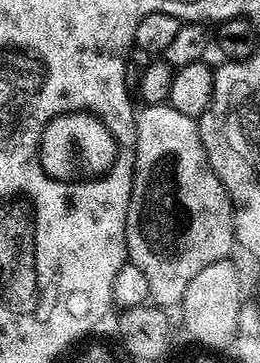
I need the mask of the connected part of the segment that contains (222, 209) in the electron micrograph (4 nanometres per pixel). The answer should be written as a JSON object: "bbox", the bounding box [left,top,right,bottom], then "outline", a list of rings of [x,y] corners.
{"bbox":[126,103,235,305],"outline":[[[166,103],[143,106],[137,112],[134,121],[134,180],[132,181],[132,193],[130,194],[128,217],[126,218],[126,254],[129,262],[134,263],[136,268],[140,269],[148,279],[149,298],[160,305],[181,303],[184,293],[192,281],[192,277],[196,277],[196,273],[200,273],[200,269],[204,269],[204,265],[212,265],[212,261],[220,261],[227,258],[231,254],[230,250],[235,250],[235,247],[234,208],[230,206],[230,195],[224,189],[220,177],[216,177],[216,173],[208,161],[206,150],[200,141],[198,119],[188,117],[184,113],[180,113],[180,109],[176,109]]]}

